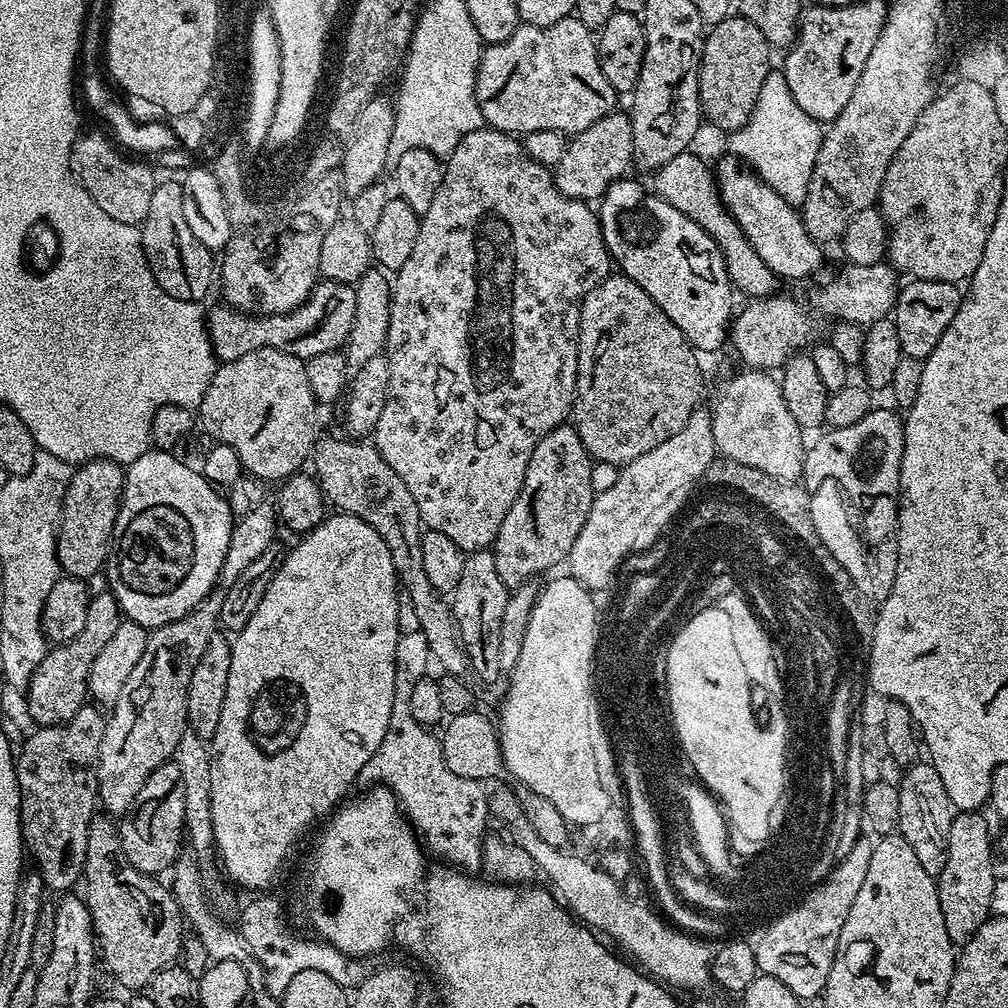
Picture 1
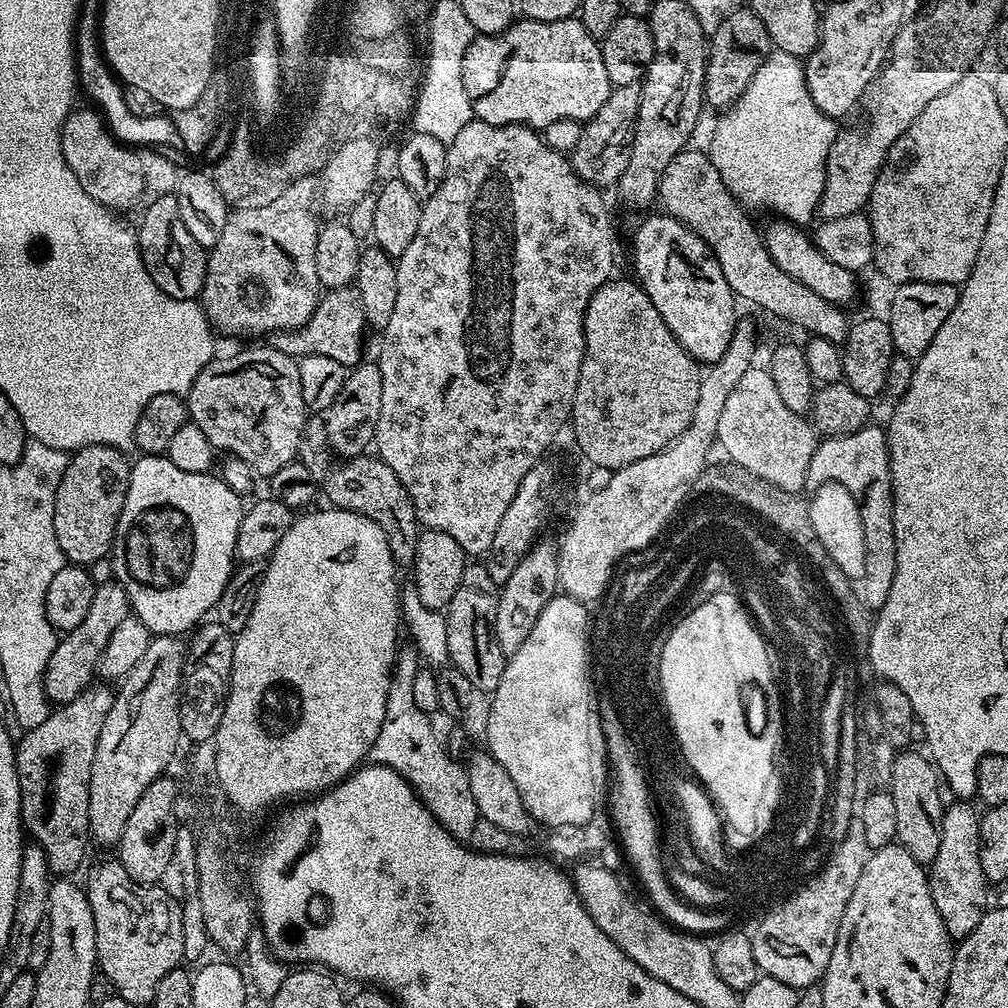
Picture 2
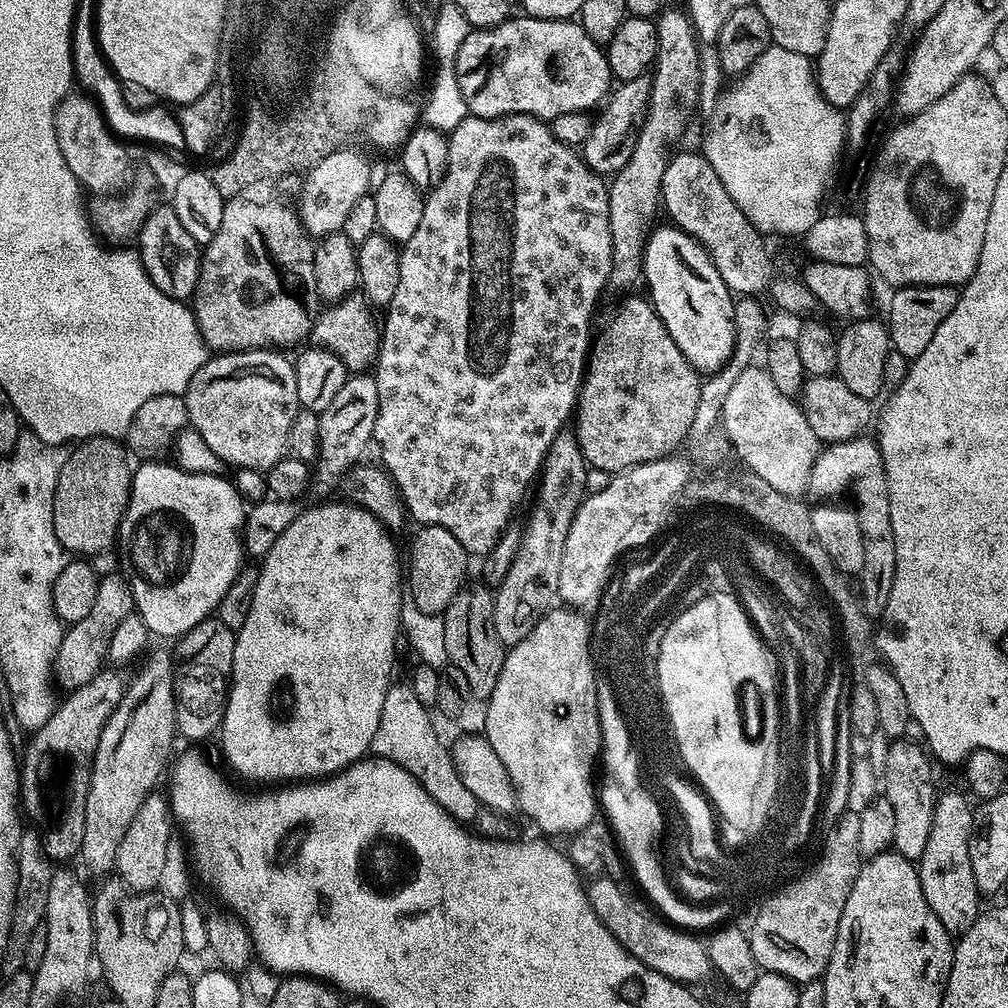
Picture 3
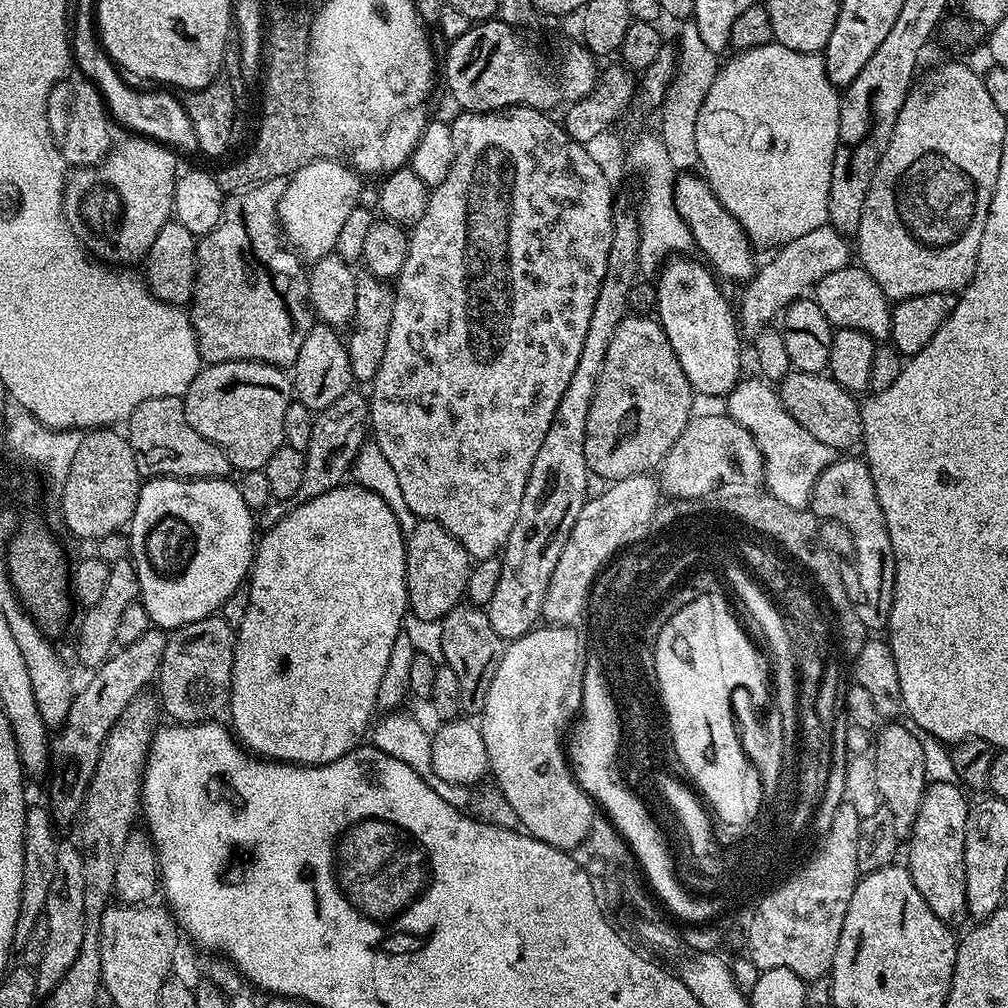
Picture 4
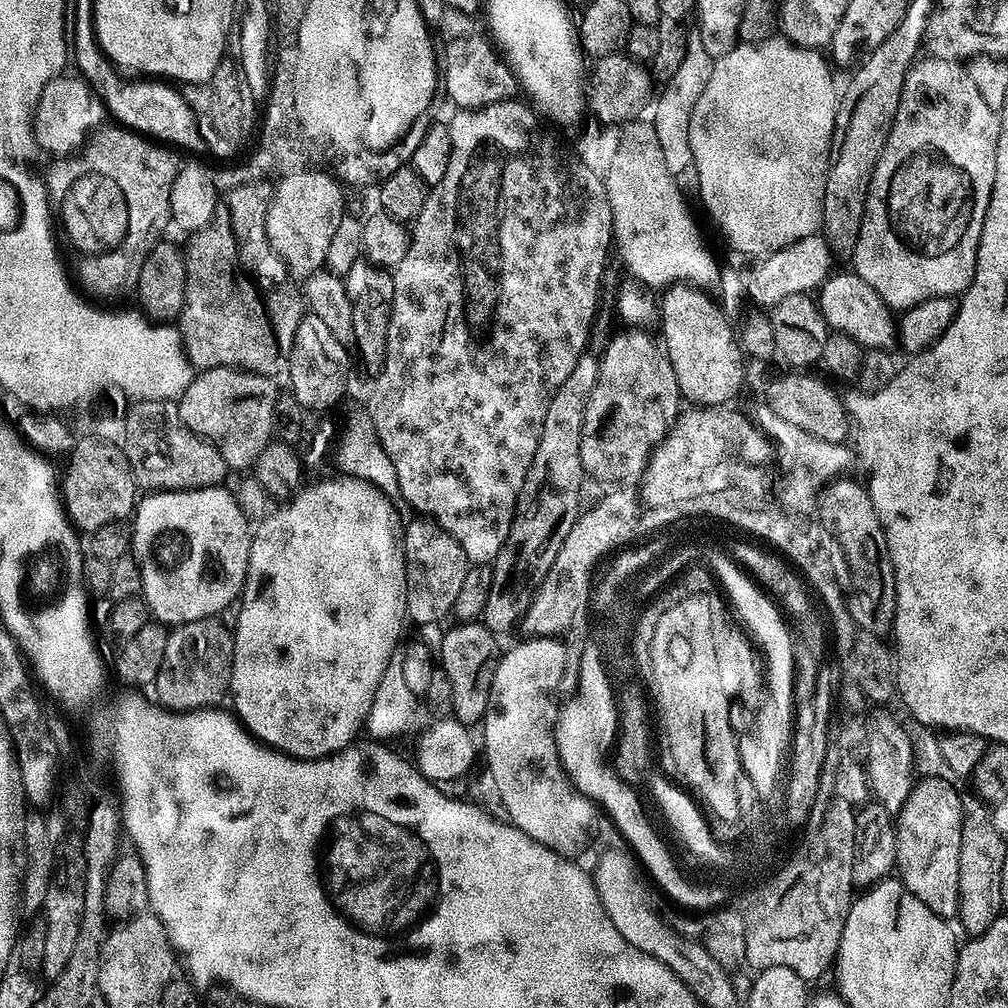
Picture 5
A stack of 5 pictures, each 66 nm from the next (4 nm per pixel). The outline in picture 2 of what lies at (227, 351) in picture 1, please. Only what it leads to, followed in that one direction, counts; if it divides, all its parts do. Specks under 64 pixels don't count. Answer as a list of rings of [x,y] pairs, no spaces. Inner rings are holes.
[[[332,290],[317,303],[314,314],[306,326],[294,332],[277,332],[271,337],[271,347],[277,348],[282,354],[299,358],[301,356],[325,356],[334,358],[334,362],[343,364],[351,370],[361,363],[364,355],[364,330],[366,323],[363,306],[359,299],[347,296],[344,290]]]

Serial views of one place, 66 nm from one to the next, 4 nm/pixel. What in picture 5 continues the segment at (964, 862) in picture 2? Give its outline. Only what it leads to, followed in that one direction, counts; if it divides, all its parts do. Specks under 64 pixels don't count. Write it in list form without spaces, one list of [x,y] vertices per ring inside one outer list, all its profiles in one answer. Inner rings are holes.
[[[925,776],[913,783],[906,802],[895,813],[896,826],[896,868],[898,878],[918,898],[918,902],[926,902],[934,914],[945,918],[957,915],[958,902],[958,853],[962,850],[962,822],[964,821],[965,797],[960,797],[957,785],[950,780]]]

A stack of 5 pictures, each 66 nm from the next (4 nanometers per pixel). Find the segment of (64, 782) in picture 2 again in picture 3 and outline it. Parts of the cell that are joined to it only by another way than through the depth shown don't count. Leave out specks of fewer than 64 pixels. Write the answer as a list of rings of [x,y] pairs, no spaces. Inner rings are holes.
[[[102,670],[86,686],[71,689],[68,696],[59,701],[53,716],[41,728],[33,731],[28,744],[28,753],[22,756],[22,804],[36,820],[44,820],[42,835],[44,849],[53,862],[68,862],[71,856],[80,856],[82,834],[86,831],[86,794],[92,773],[92,754],[98,746],[98,738],[118,702],[122,702],[126,680],[116,672]]]

